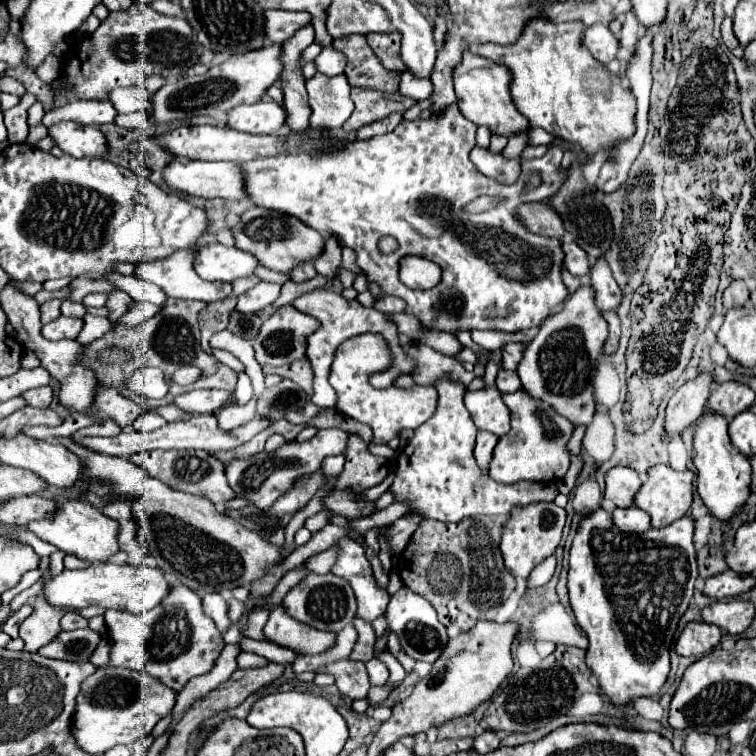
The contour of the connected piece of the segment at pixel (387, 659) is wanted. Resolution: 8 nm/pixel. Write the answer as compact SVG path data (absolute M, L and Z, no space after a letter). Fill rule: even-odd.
M387 650L375 653L374 657L377 657L381 661L383 661L389 669L390 676L386 684L394 687L397 687L399 684L401 684L401 682L406 677L406 673L402 665L398 662L398 660ZM401 673L402 673L402 678L401 678Z

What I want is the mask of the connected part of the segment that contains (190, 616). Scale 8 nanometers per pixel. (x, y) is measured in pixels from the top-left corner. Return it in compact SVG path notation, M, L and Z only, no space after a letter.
M180 583L170 587L170 593L166 593L162 605L156 605L144 615L112 609L106 611L104 617L112 637L108 665L144 671L158 677L174 691L182 691L190 677L210 671L224 647L214 621L202 611L200 597Z

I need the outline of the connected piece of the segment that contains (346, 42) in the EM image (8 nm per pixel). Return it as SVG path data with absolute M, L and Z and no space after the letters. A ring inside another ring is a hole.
M346 35L342 39L334 39L332 47L346 55L348 65L344 73L352 87L398 93L400 73L388 71L380 65L364 35Z

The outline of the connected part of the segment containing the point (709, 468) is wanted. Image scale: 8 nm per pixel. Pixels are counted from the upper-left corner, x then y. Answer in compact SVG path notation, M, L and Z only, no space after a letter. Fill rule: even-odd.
M704 409L702 417L696 421L694 453L694 465L698 469L696 489L710 513L722 521L728 521L750 493L750 461L746 455L740 455L738 449L734 449L728 437L728 419Z

